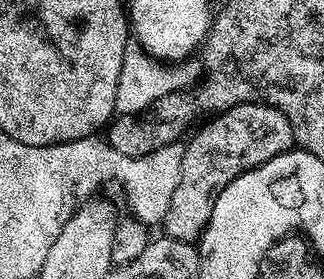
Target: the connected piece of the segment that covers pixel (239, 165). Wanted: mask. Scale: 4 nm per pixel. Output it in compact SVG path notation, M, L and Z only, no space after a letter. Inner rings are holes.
M236 104L233 108L226 108L223 112L213 115L209 124L204 124L196 133L191 133L192 141L184 144L182 154L182 170L178 174L178 186L174 186L174 198L164 215L162 225L163 235L170 240L195 241L199 237L203 227L208 222L212 213L212 207L216 201L216 195L221 192L234 178L238 178L244 172L255 168L261 168L270 158L280 156L293 147L292 127L278 110L269 104Z

